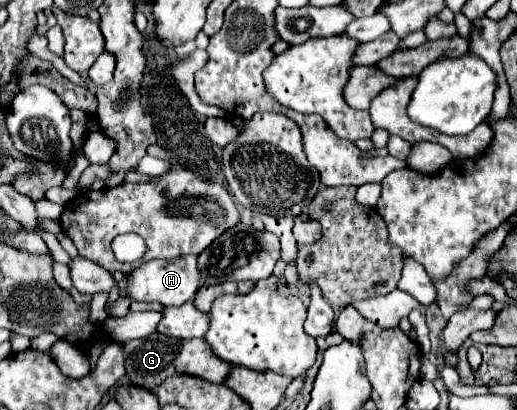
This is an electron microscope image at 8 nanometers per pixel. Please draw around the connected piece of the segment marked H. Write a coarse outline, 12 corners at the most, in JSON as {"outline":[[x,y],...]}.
{"outline":[[198,256],[144,262],[128,296],[180,306],[202,286]]}

